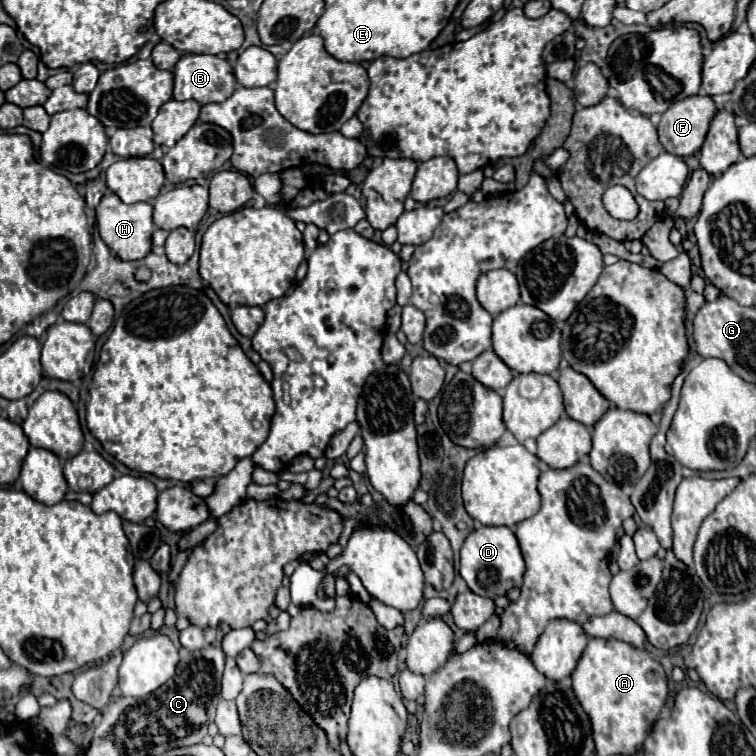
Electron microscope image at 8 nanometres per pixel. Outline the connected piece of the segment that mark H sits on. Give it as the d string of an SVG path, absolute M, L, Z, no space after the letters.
M115 193L103 195L101 203L97 205L97 229L105 245L123 261L137 261L151 253L151 235L157 229L153 219L153 205L151 203L123 203Z

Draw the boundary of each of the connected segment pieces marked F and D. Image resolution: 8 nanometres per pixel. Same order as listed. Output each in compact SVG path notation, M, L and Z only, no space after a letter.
M693 95L671 105L659 125L659 141L671 155L687 157L701 149L717 107L707 95Z
M479 527L471 531L461 547L459 573L469 585L469 589L481 597L495 599L499 595L505 595L513 587L521 587L525 561L521 557L521 549L513 531L509 527Z

